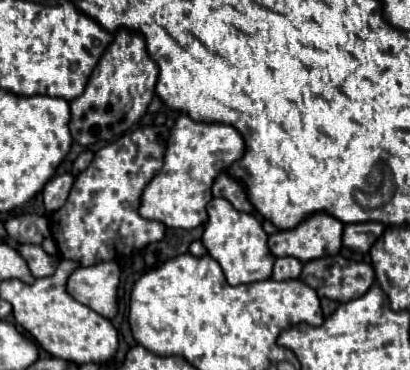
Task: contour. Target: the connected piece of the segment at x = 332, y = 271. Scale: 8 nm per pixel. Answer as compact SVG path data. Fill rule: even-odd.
M327 255L303 265L299 275L319 297L347 303L365 295L375 283L373 267L367 263L345 259L343 255Z

